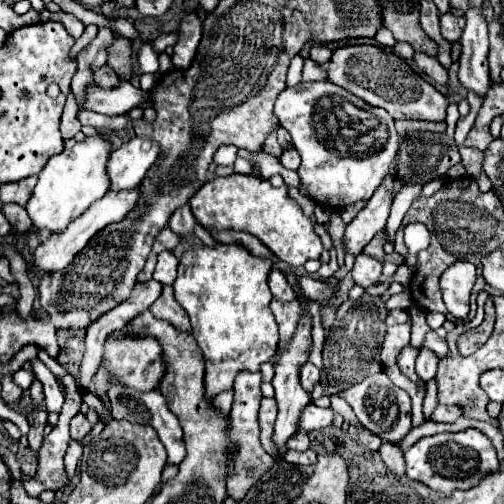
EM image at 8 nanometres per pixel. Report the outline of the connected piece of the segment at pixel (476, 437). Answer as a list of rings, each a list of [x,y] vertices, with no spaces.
[[[476,428],[464,432],[442,432],[436,436],[426,436],[418,440],[406,454],[406,474],[412,480],[426,484],[428,488],[450,496],[456,490],[468,490],[480,484],[480,480],[492,472],[498,472],[500,460],[488,436]]]

